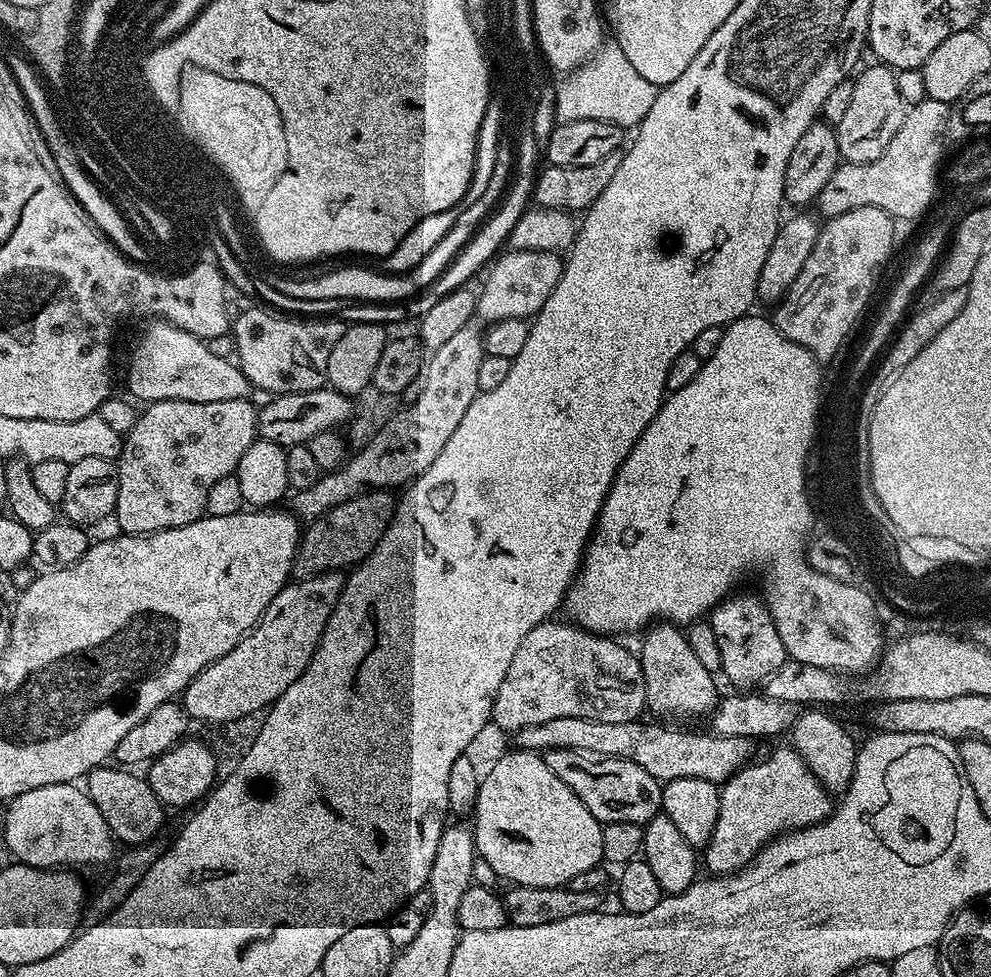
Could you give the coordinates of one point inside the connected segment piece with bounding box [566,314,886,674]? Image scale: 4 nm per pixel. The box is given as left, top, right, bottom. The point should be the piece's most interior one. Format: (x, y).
(713, 489)

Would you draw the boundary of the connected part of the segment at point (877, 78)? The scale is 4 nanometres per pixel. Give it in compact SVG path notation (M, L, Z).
M872 62L872 65L854 80L854 95L842 122L835 125L835 138L840 155L849 164L874 162L890 146L890 138L898 134L904 121L906 105L902 94L898 94L896 72L886 64Z

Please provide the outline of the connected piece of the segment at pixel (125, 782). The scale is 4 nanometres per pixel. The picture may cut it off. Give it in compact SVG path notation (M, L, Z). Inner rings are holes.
M101 766L93 768L86 777L88 796L101 811L111 835L120 844L124 843L124 846L155 841L164 824L164 812L166 813L165 805L161 804L154 790L150 790L147 779L143 775L135 776L132 772L135 771L120 766Z

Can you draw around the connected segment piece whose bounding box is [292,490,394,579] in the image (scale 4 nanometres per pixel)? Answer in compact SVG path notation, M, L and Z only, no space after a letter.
M370 490L346 503L340 503L334 510L313 521L301 535L295 562L292 564L293 577L304 579L323 572L344 570L364 560L388 528L394 507L393 497L389 496L384 490Z

